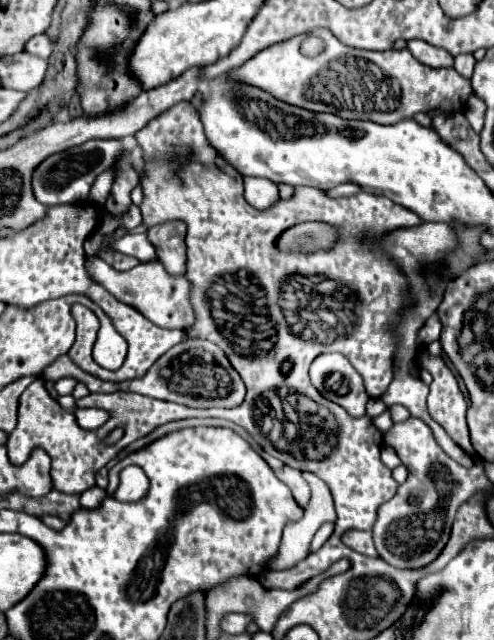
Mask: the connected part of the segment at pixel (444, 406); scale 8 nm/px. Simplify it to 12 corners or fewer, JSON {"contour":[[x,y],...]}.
{"contour":[[424,349],[420,367],[434,377],[428,411],[469,455],[466,399],[442,357]]}

